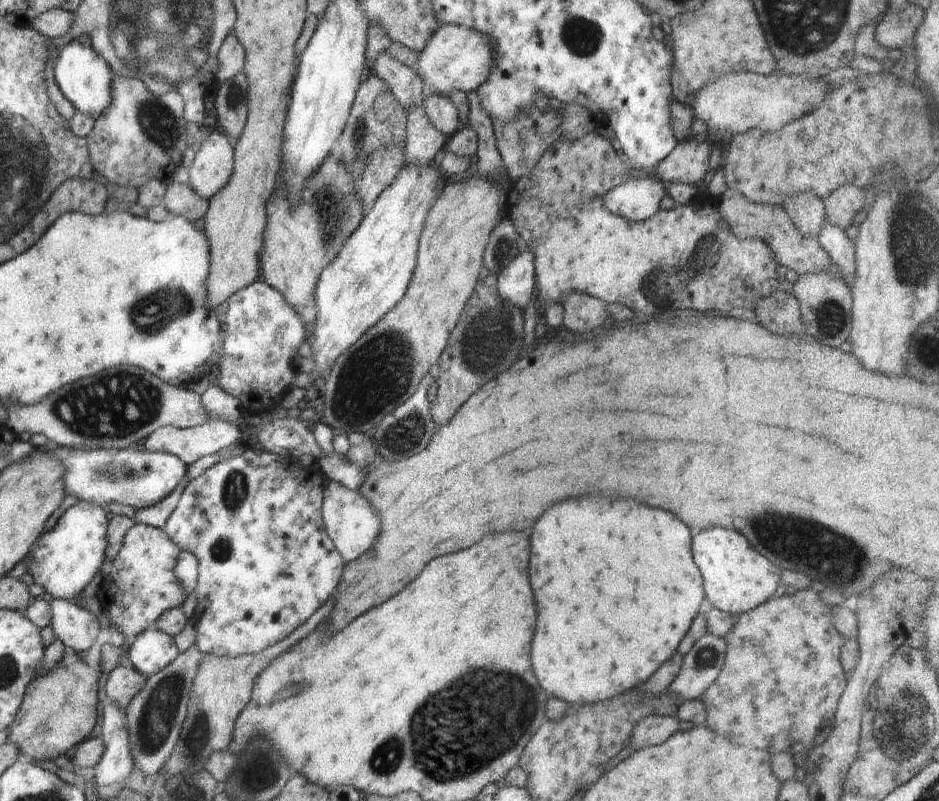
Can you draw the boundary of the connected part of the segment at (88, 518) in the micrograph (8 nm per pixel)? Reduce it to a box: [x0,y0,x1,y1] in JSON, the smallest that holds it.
[29,501,106,601]

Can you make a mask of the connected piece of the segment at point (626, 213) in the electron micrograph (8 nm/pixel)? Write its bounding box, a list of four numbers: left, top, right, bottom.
[603,178,666,220]

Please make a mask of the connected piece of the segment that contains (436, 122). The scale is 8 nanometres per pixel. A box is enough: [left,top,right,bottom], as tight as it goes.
[422,96,461,137]

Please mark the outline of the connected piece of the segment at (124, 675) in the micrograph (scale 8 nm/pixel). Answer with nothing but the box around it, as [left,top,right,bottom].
[104,666,146,710]

